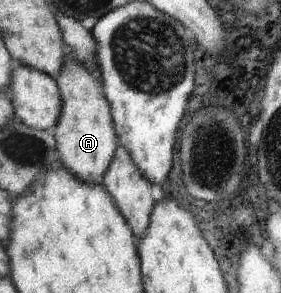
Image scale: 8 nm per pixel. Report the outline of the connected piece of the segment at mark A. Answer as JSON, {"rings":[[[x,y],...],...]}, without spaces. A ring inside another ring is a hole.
{"rings":[[[71,51],[66,54],[66,61],[60,74],[52,78],[56,80],[62,98],[62,112],[58,124],[52,129],[60,162],[80,182],[101,184],[118,144],[111,108],[103,96],[101,81],[86,65],[76,62]]]}

